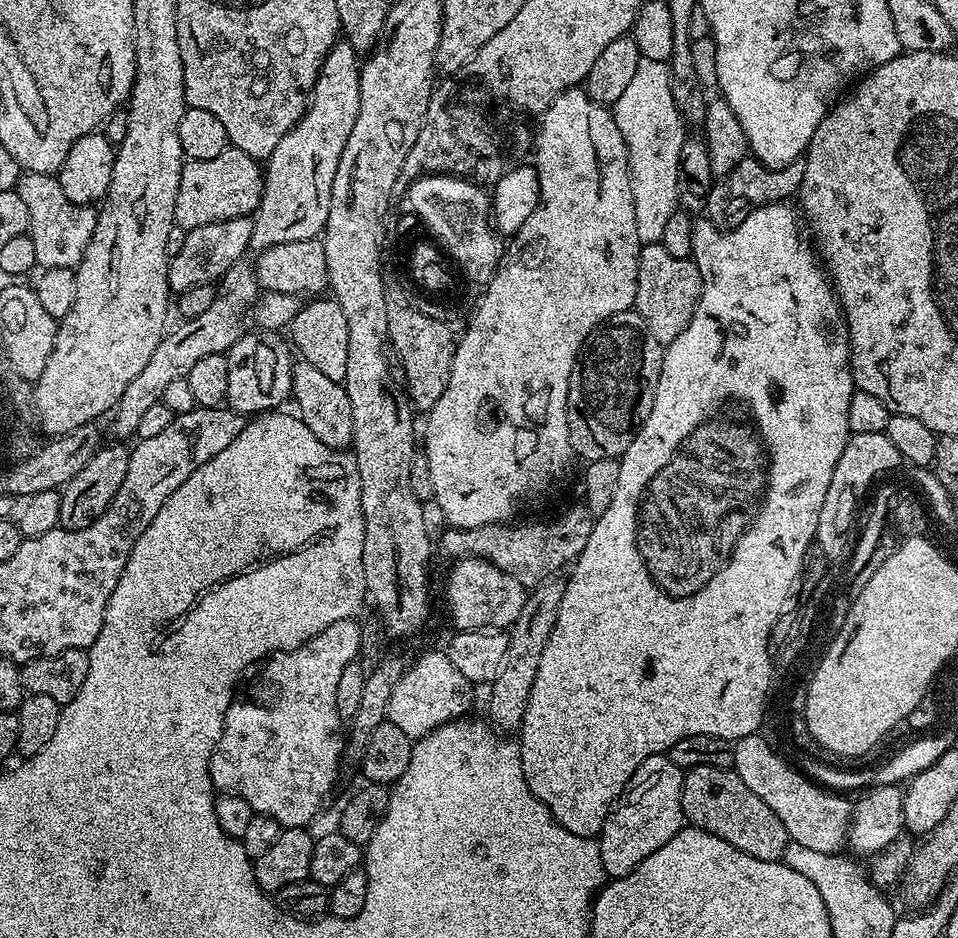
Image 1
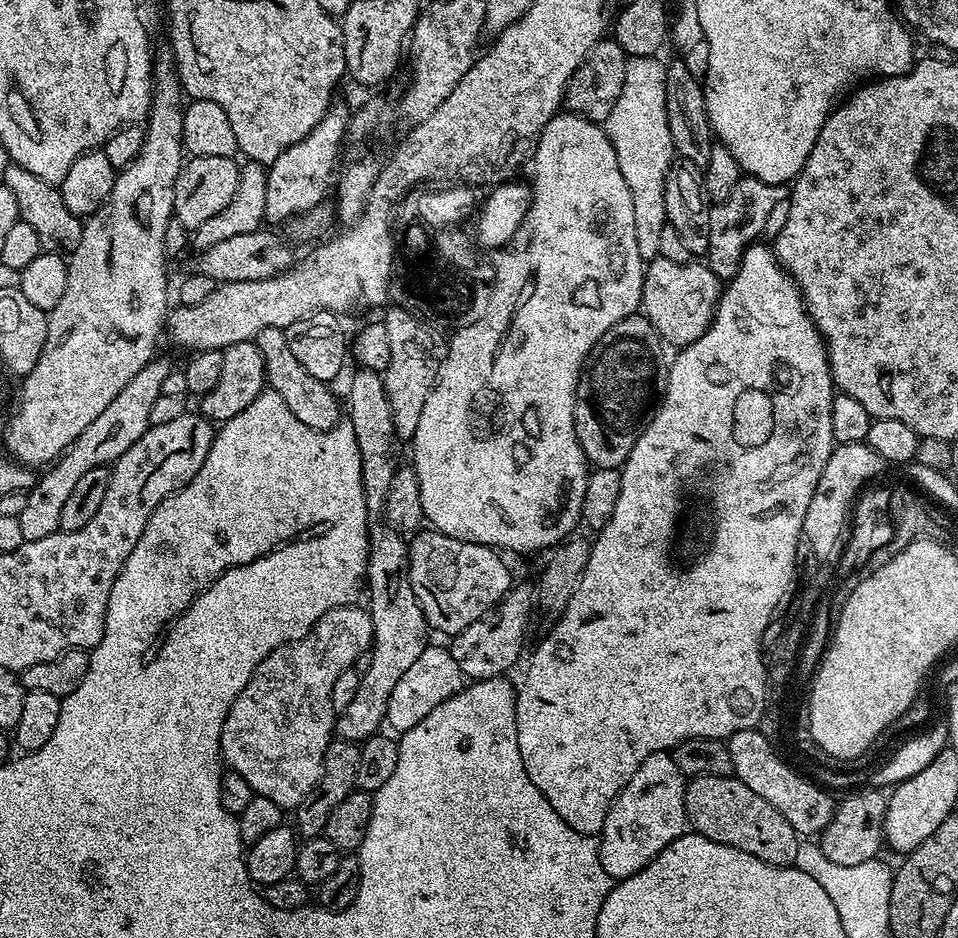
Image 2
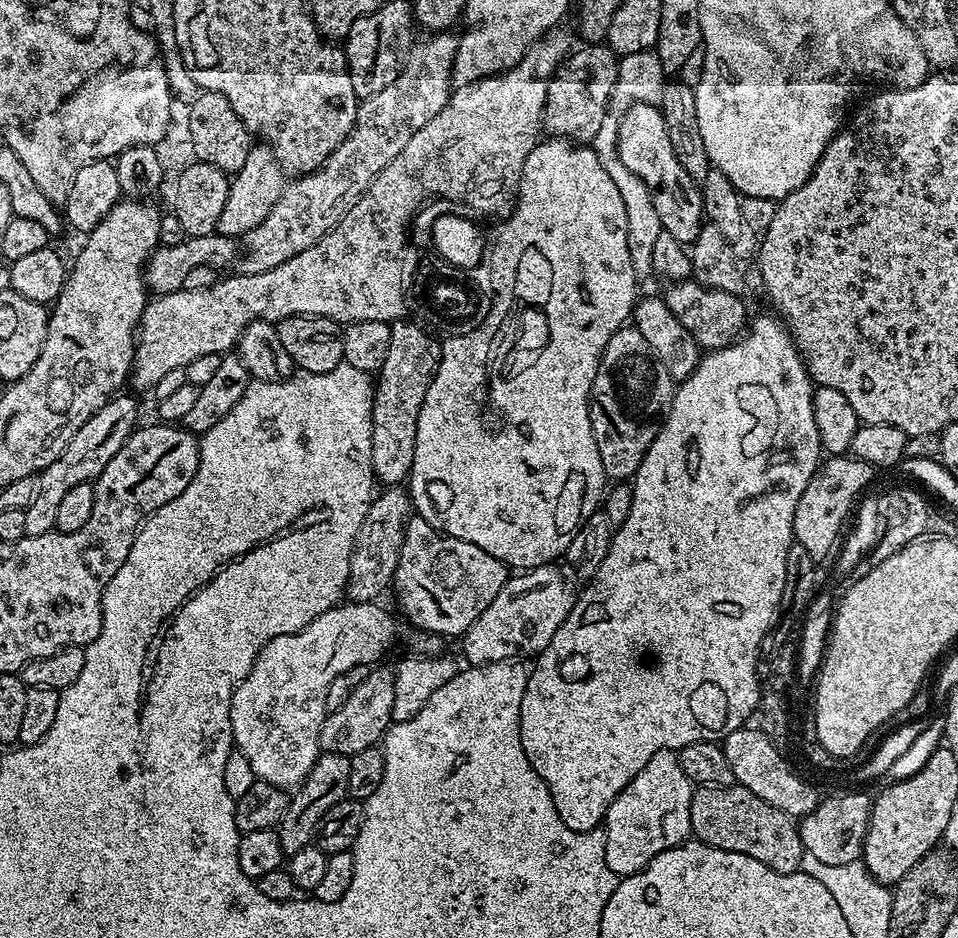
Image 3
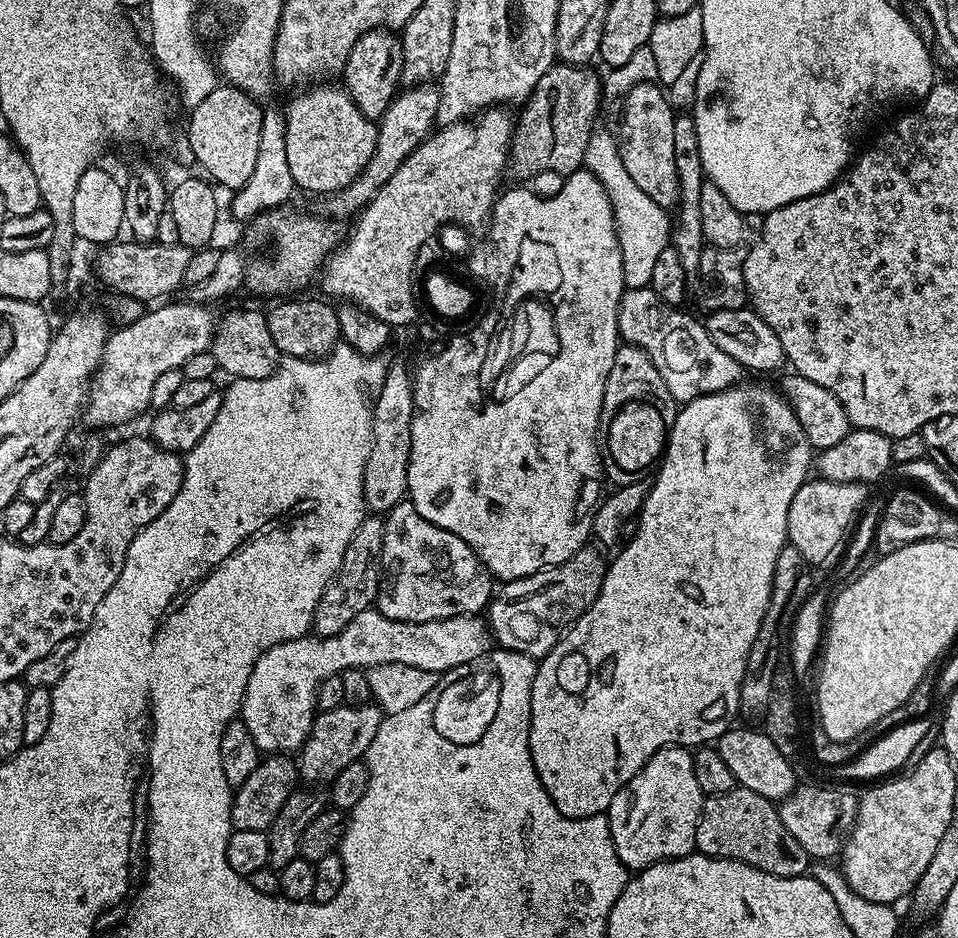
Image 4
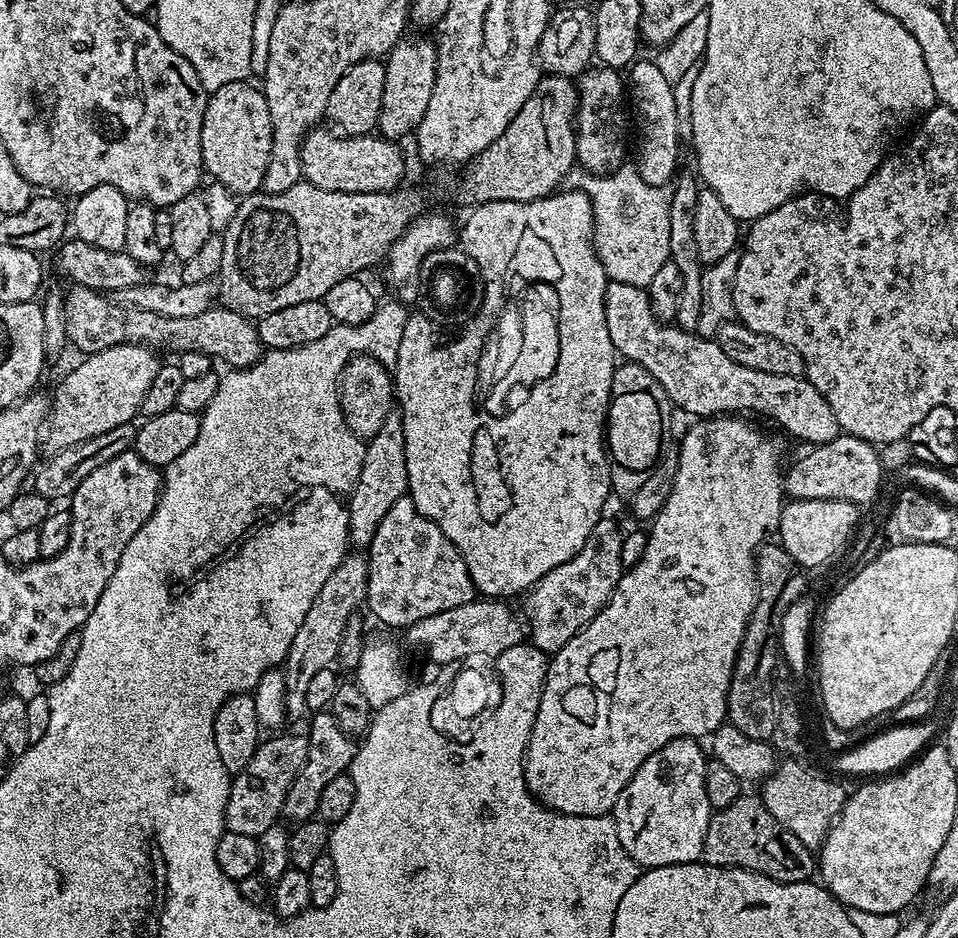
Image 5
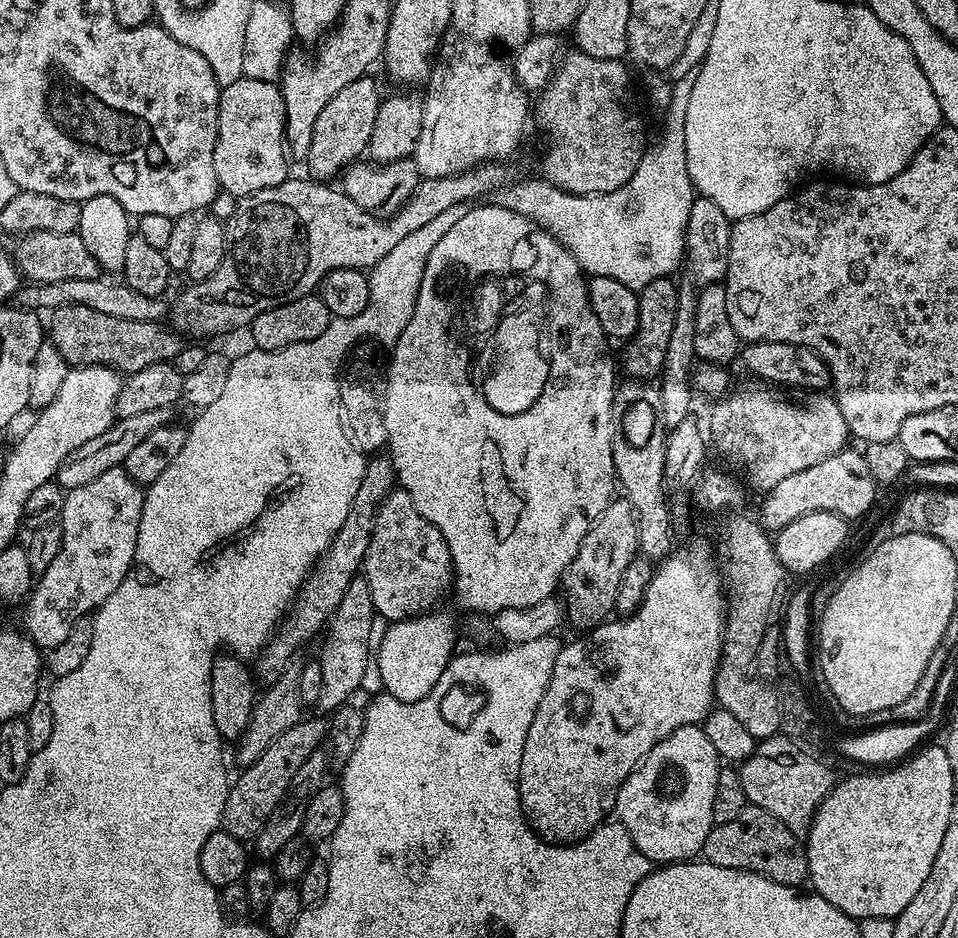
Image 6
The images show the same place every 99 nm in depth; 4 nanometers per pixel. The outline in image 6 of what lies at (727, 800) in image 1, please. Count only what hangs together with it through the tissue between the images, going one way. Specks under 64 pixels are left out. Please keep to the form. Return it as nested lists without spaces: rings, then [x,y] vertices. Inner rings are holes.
[[[749,806],[744,808],[742,814],[738,814],[738,818],[732,819],[731,822],[713,824],[704,843],[702,856],[707,863],[714,866],[726,866],[730,870],[746,870],[770,878],[779,884],[800,886],[803,885],[800,883],[808,880],[808,854],[801,837],[790,834],[790,830],[786,830],[786,826],[782,826],[782,822],[774,818],[774,814],[766,814],[766,810],[761,808]]]

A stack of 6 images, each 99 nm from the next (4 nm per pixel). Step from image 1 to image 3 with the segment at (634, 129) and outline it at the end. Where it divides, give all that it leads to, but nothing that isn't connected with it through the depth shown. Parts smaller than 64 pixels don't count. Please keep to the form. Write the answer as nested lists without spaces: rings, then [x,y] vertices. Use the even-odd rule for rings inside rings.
[[[654,50],[619,57],[616,69],[618,78],[614,82],[614,90],[608,99],[606,118],[602,118],[602,126],[599,128],[598,134],[594,134],[590,147],[598,154],[598,162],[602,162],[606,174],[610,174],[610,178],[614,178],[614,186],[618,186],[618,194],[622,194],[622,202],[626,202],[630,258],[634,262],[637,277],[651,277],[653,275],[654,241],[658,239],[658,234],[662,229],[658,222],[658,213],[654,210],[654,201],[650,199],[650,190],[646,190],[646,182],[642,182],[642,178],[638,178],[638,174],[629,170],[622,163],[622,158],[618,158],[616,125],[622,118],[622,114],[626,114],[626,110],[630,110],[635,104],[659,105],[666,83],[666,73],[662,70],[662,62],[658,62],[658,54]]]

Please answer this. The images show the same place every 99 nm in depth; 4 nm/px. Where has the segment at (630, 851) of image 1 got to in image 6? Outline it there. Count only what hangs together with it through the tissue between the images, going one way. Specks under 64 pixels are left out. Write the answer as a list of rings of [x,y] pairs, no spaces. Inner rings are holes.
[[[684,724],[674,734],[662,738],[650,754],[636,765],[636,768],[626,778],[626,782],[616,795],[615,815],[618,822],[630,834],[634,846],[653,865],[678,864],[692,862],[703,853],[704,843],[712,829],[712,811],[714,810],[714,790],[718,786],[718,774],[722,767],[720,755],[714,750],[710,738],[706,738],[700,724]]]

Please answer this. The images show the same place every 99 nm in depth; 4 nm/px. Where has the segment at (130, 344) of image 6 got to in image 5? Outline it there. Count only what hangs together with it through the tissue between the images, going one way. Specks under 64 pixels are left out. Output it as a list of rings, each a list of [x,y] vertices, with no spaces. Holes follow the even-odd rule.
[[[72,284],[64,292],[64,318],[69,345],[80,354],[101,352],[119,344],[147,344],[153,350],[169,348],[173,354],[198,350],[211,356],[213,361],[225,360],[229,369],[248,368],[262,355],[260,335],[249,317],[223,306],[207,308],[194,318],[162,318],[150,310],[111,304],[109,297],[81,284]]]

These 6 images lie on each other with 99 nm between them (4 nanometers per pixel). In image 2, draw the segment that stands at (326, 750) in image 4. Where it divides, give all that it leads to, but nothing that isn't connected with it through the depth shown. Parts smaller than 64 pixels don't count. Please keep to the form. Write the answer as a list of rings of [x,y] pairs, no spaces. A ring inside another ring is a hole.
[[[377,518],[368,525],[368,542],[366,604],[372,614],[372,646],[367,657],[368,669],[361,675],[354,702],[350,702],[346,710],[338,713],[334,729],[339,739],[357,742],[366,741],[381,731],[388,715],[390,694],[394,694],[398,678],[402,678],[406,669],[421,656],[422,650],[430,646],[428,619],[424,617],[408,573],[409,541],[391,524]]]

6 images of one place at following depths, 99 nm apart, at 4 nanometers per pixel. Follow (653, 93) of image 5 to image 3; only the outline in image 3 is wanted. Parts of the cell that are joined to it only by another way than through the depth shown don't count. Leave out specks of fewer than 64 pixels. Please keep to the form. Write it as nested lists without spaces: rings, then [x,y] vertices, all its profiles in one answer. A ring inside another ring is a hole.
[[[635,104],[626,110],[616,125],[616,145],[622,163],[634,174],[638,174],[642,182],[646,182],[646,190],[650,190],[650,199],[654,201],[654,210],[658,213],[662,231],[678,238],[678,242],[686,246],[693,244],[705,219],[701,185],[692,180],[690,174],[686,174],[686,170],[682,170],[682,165],[678,163],[659,107],[654,104]]]

